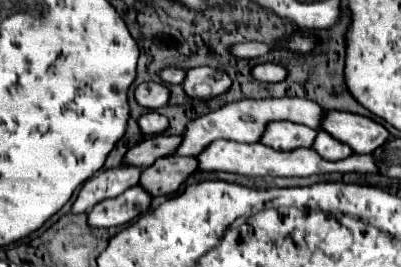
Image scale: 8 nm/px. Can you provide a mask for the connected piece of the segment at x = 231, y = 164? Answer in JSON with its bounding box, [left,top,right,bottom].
[197,140,377,176]

